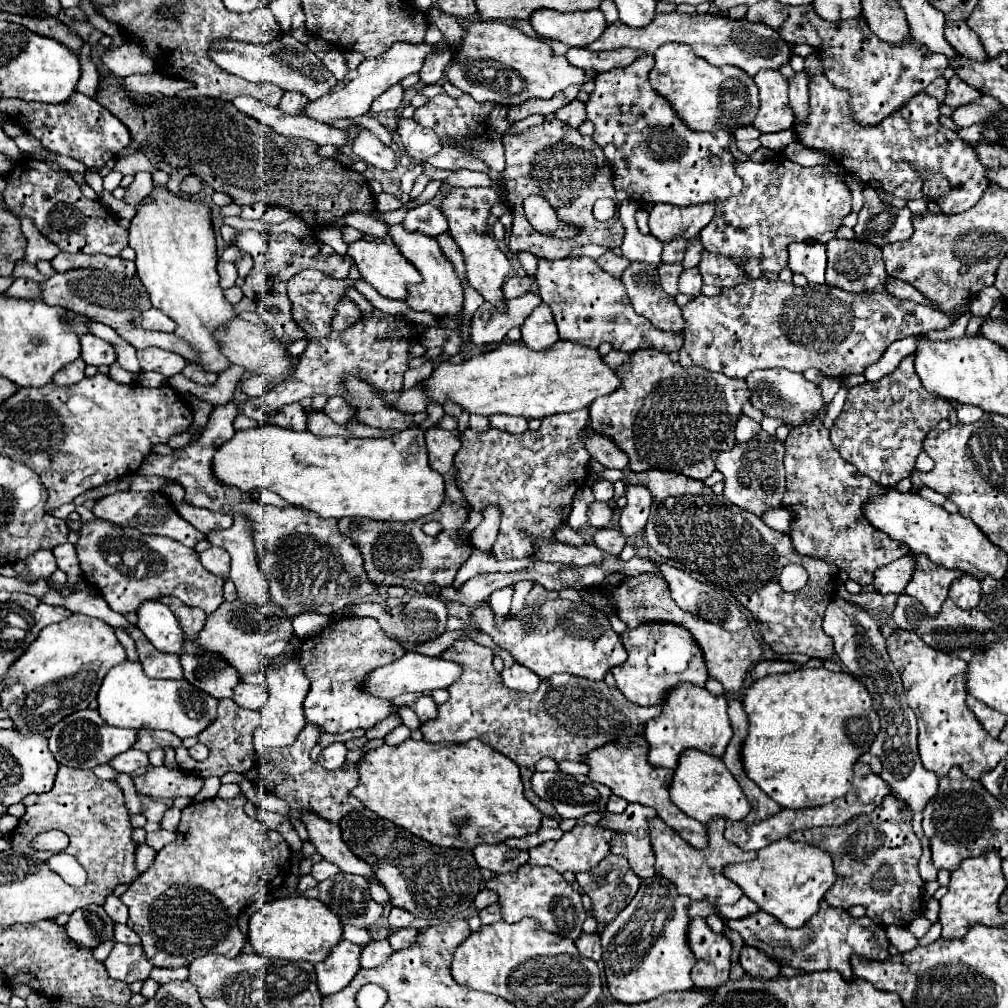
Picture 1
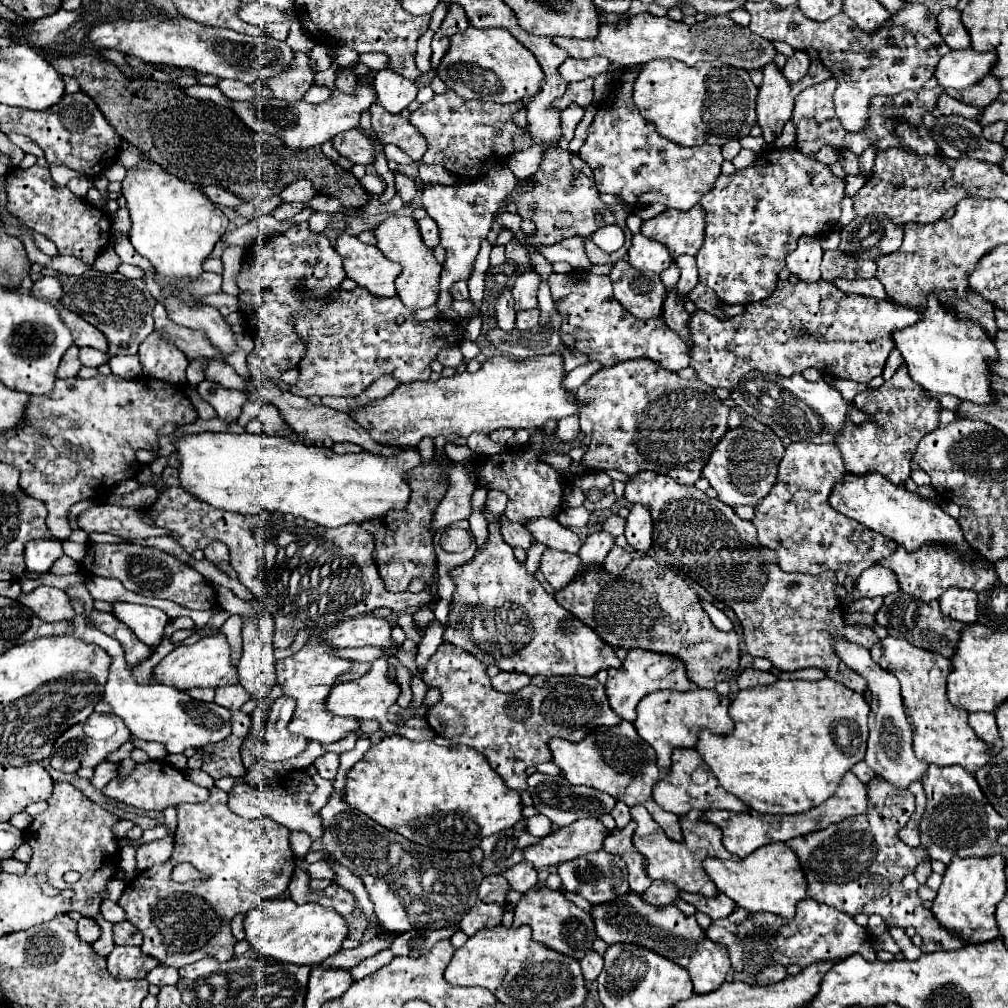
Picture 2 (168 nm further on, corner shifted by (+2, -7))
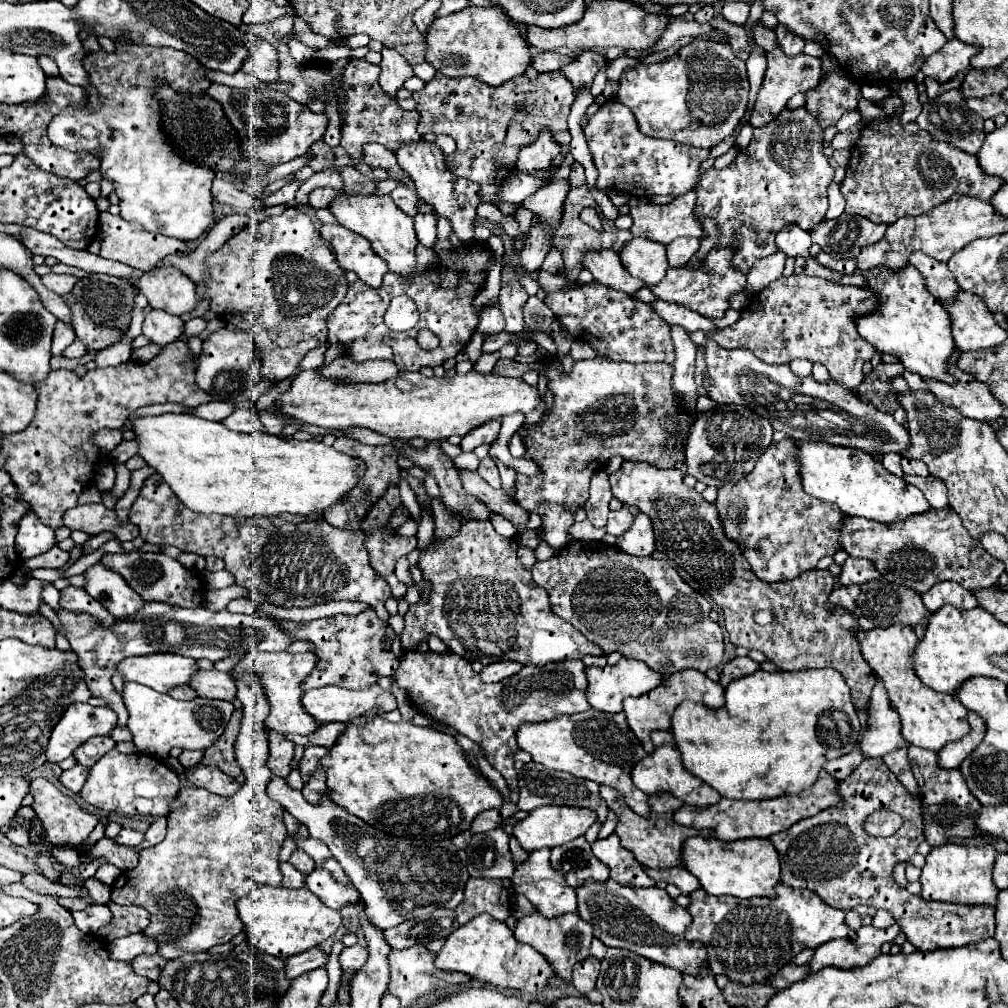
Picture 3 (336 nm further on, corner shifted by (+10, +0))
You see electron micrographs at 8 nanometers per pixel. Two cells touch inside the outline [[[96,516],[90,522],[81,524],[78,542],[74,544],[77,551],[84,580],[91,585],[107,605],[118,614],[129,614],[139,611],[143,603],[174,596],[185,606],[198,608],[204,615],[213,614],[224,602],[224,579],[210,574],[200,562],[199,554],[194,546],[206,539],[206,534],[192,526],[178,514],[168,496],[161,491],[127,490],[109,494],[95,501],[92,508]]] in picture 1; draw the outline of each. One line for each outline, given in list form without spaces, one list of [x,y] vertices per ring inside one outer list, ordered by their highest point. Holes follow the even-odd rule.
[[[127,490],[109,494],[105,498],[95,501],[93,514],[102,520],[108,520],[117,526],[130,526],[143,534],[154,534],[177,540],[184,546],[194,548],[198,542],[206,539],[206,534],[192,526],[178,514],[168,496],[161,491],[133,491]]]
[[[97,517],[83,522],[80,530],[74,546],[83,578],[114,612],[135,613],[148,600],[160,601],[166,596],[174,596],[185,606],[198,608],[208,616],[224,602],[224,579],[204,568],[195,549],[172,538],[143,534],[136,528],[117,526]]]

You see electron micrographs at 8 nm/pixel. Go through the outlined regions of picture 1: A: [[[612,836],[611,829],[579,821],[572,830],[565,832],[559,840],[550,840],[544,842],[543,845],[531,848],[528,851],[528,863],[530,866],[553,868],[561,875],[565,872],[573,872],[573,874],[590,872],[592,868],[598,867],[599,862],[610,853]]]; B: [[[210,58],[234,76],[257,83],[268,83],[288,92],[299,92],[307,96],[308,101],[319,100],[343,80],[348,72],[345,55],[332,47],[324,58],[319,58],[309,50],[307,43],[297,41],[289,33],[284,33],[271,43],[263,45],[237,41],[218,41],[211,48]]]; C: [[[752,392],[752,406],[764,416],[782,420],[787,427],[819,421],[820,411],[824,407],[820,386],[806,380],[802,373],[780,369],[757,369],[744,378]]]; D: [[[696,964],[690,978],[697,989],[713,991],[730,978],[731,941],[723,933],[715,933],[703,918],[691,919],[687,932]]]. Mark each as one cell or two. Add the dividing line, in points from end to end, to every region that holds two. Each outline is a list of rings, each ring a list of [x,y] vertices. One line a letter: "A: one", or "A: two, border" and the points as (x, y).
A: one
B: two, border (322, 59), (322, 63), (337, 81)
C: one
D: one

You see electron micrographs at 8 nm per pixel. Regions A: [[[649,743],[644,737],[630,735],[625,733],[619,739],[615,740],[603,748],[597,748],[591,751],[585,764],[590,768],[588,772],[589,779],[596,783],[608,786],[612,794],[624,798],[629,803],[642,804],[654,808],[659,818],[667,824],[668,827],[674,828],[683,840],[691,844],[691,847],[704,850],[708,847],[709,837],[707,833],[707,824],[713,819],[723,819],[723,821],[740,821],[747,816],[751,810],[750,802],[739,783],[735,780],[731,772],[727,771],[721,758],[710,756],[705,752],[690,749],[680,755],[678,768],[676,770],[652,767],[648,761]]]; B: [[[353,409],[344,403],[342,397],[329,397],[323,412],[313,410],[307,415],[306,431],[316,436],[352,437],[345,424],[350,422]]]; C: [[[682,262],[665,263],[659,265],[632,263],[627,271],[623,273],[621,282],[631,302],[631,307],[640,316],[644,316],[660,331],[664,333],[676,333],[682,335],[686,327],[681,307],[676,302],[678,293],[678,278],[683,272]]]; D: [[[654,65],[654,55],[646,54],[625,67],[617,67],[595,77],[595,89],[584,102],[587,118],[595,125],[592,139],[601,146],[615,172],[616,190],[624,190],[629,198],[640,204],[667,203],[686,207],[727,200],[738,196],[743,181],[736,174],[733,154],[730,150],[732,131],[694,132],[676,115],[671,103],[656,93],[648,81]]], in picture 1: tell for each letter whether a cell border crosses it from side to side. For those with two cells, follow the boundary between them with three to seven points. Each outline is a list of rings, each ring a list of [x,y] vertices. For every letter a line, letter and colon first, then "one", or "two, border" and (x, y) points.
A: two, border (674, 771), (669, 787), (670, 799), (689, 816), (706, 825)
B: two, border (322, 412), (336, 423), (344, 425)
C: two, border (657, 265), (660, 286), (675, 298)
D: one

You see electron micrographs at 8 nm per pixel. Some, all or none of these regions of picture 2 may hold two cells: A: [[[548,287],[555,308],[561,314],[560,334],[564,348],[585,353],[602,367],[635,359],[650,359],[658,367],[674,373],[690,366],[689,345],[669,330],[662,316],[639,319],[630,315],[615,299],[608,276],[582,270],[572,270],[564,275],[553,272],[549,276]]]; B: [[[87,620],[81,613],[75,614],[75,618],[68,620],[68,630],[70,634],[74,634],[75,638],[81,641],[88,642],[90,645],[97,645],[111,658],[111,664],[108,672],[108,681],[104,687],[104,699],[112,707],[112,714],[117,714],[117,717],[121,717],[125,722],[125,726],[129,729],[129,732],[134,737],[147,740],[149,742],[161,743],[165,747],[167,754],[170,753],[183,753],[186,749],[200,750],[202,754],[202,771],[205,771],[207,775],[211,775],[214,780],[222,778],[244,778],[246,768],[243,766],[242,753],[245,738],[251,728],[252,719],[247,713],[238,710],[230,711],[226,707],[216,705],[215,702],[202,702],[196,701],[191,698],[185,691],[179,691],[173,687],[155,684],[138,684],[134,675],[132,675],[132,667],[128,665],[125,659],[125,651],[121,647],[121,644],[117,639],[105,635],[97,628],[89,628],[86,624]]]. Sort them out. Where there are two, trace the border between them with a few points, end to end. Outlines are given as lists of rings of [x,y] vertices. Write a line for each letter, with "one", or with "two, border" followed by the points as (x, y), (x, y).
A: one
B: two, border (232, 712), (231, 731), (220, 741), (206, 744), (200, 750)

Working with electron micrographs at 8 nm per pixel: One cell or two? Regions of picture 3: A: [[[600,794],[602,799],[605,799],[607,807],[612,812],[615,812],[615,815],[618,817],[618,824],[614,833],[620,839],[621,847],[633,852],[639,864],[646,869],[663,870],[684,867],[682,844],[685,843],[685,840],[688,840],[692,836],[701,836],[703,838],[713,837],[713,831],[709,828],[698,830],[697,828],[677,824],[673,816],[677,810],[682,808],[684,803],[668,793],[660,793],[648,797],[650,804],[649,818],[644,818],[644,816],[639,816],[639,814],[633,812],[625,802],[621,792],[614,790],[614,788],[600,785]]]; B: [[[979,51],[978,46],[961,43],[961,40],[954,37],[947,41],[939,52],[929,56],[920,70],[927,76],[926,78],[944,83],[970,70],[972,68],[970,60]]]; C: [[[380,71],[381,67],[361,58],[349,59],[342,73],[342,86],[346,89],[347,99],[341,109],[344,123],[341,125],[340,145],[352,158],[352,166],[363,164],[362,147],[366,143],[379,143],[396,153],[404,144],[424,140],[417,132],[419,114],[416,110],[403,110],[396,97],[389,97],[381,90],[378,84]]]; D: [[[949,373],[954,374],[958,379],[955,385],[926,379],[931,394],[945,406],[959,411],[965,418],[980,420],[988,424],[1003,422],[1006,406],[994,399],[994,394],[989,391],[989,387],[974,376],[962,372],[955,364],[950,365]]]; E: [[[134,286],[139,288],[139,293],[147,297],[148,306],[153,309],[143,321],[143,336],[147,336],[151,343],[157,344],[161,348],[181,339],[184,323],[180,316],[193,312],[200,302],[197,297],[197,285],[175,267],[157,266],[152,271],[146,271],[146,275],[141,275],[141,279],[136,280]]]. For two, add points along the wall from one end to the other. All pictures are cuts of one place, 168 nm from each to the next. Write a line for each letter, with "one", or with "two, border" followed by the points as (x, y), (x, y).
A: one
B: one
C: one
D: one
E: two, border (153, 309), (164, 310), (179, 317)

